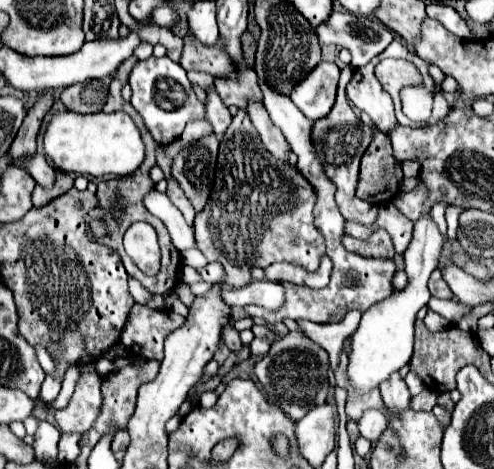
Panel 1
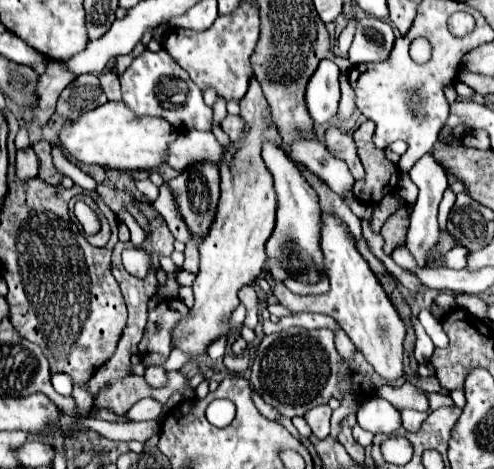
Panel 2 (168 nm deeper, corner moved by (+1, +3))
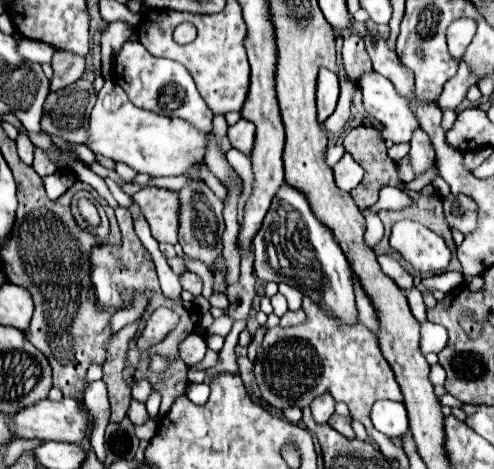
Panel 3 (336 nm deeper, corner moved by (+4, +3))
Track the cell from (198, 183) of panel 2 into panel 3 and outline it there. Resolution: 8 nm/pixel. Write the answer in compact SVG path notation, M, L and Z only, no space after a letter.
M187 182L185 188L177 192L177 198L179 198L179 244L187 256L197 258L209 266L211 260L215 260L215 256L219 256L219 252L223 250L221 242L225 230L223 202L213 194L211 188L207 188L205 182Z

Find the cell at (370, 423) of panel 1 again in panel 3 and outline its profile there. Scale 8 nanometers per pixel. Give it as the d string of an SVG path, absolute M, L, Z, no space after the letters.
M377 400L371 408L371 422L379 432L387 434L389 438L399 438L409 430L407 412L401 402Z

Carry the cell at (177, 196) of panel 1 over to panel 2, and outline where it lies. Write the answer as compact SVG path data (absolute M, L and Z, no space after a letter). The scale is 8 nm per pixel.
M192 240L186 246L186 260L184 260L182 268L192 272L192 274L198 274L198 248L196 248L196 240Z

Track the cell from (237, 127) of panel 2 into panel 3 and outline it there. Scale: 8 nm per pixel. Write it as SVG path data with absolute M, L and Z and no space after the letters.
M241 118L237 124L229 126L227 136L229 136L229 142L231 142L233 148L237 148L237 150L241 150L243 154L249 156L251 144L253 144L253 138L255 138L255 126L249 120Z

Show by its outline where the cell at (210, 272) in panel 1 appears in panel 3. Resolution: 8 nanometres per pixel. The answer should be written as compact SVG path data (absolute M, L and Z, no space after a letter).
M153 256L157 274L159 274L159 282L161 282L161 290L167 298L177 298L181 294L181 282L179 282L179 274L175 274L171 270L171 266L167 264L167 260L163 256Z

